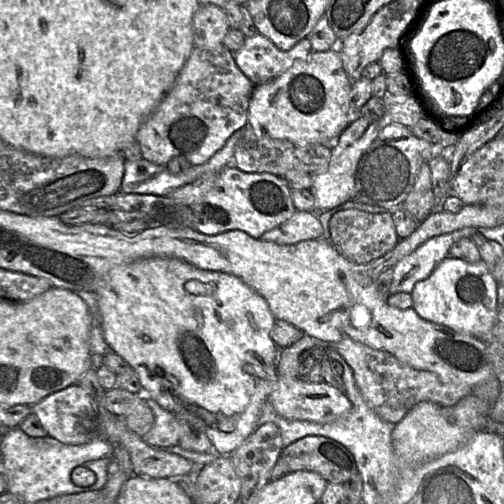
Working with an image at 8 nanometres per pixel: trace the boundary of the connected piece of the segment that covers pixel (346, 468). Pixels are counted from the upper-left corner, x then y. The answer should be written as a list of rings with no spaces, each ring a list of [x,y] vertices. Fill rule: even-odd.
[[[305,436],[284,448],[281,455],[289,472],[316,472],[328,483],[343,485],[359,473],[352,453],[324,436]]]

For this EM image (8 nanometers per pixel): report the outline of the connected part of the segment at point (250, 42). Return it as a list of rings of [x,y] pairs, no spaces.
[[[258,32],[252,37],[245,37],[244,45],[234,53],[234,58],[249,80],[254,85],[260,85],[277,78],[295,61],[305,59],[312,52],[309,38],[304,38],[292,49],[283,51]]]

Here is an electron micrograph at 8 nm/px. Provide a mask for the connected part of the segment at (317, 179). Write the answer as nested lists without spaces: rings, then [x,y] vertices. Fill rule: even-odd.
[[[359,117],[342,131],[333,144],[330,144],[332,149],[327,171],[310,175],[313,179],[310,190],[315,197],[315,212],[317,214],[352,200],[355,192],[355,173],[358,162],[363,152],[376,139],[385,122]]]

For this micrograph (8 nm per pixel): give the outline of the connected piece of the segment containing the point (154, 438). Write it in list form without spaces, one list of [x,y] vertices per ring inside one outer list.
[[[147,398],[147,403],[153,411],[155,421],[152,429],[142,437],[145,442],[156,448],[179,445],[180,424],[177,417],[151,398]]]

